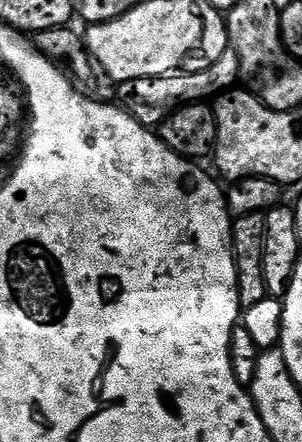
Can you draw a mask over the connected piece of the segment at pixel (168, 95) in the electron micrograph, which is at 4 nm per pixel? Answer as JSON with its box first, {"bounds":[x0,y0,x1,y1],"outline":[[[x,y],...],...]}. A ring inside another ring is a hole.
{"bounds":[116,49,240,129],"outline":[[[226,49],[226,52],[215,63],[208,64],[203,71],[186,70],[119,83],[116,87],[117,98],[121,106],[125,107],[126,112],[136,117],[136,121],[140,121],[145,127],[154,129],[172,113],[176,113],[189,103],[210,101],[231,90],[240,79],[240,57],[234,50]]]}

